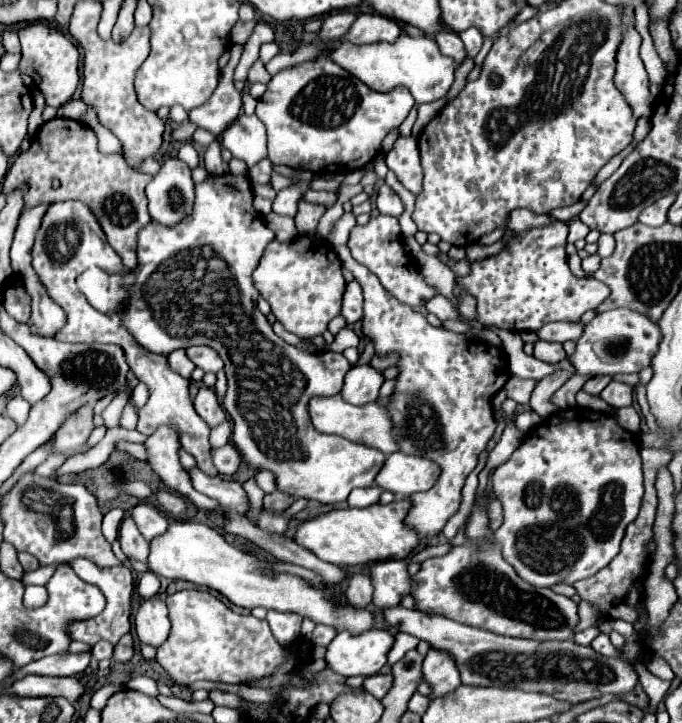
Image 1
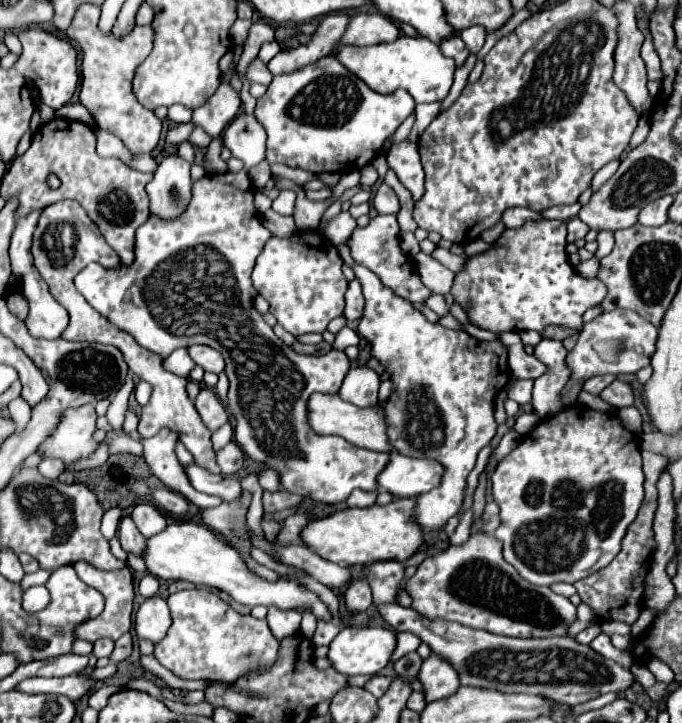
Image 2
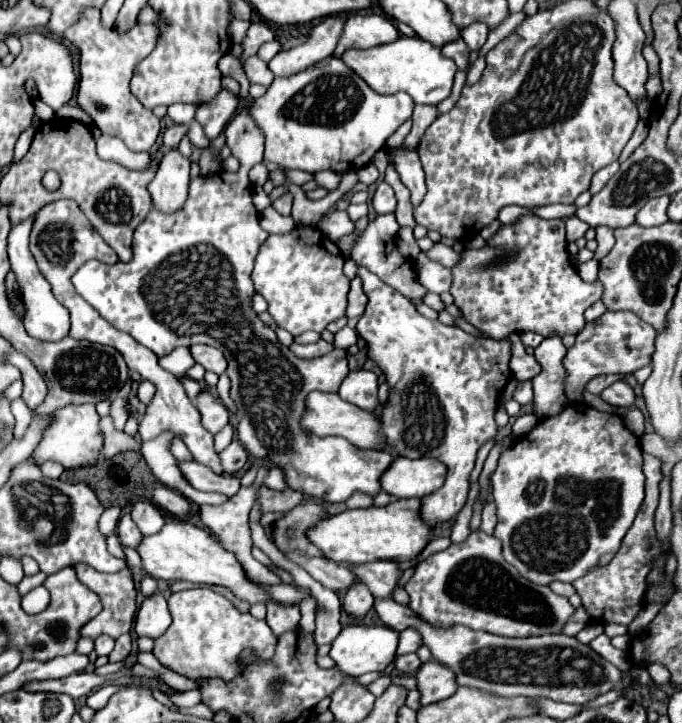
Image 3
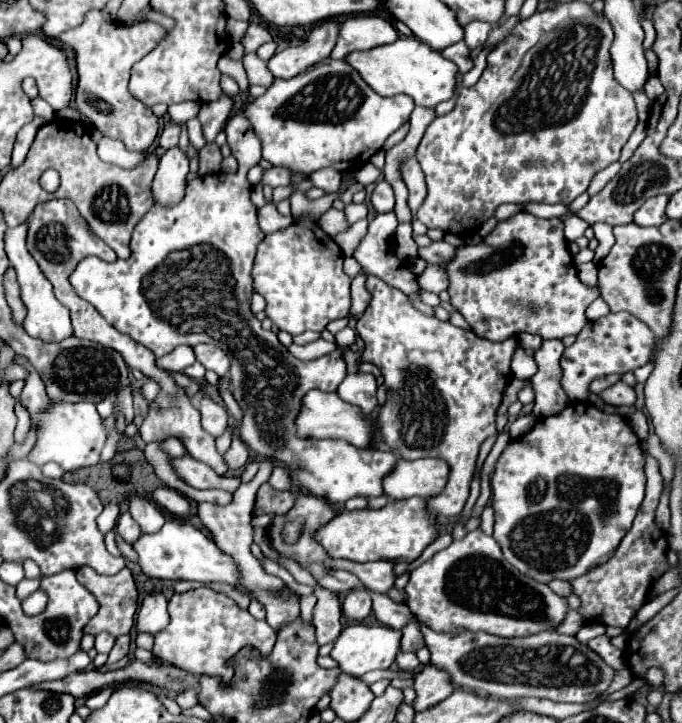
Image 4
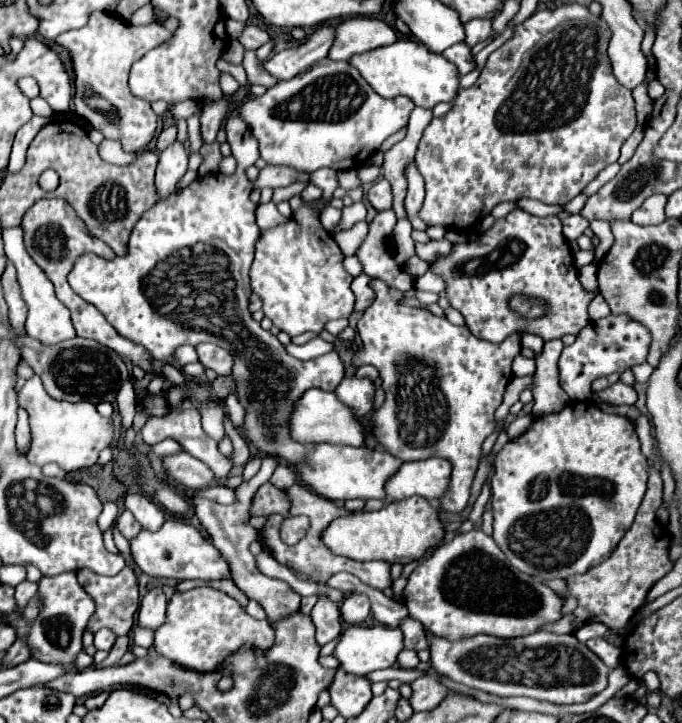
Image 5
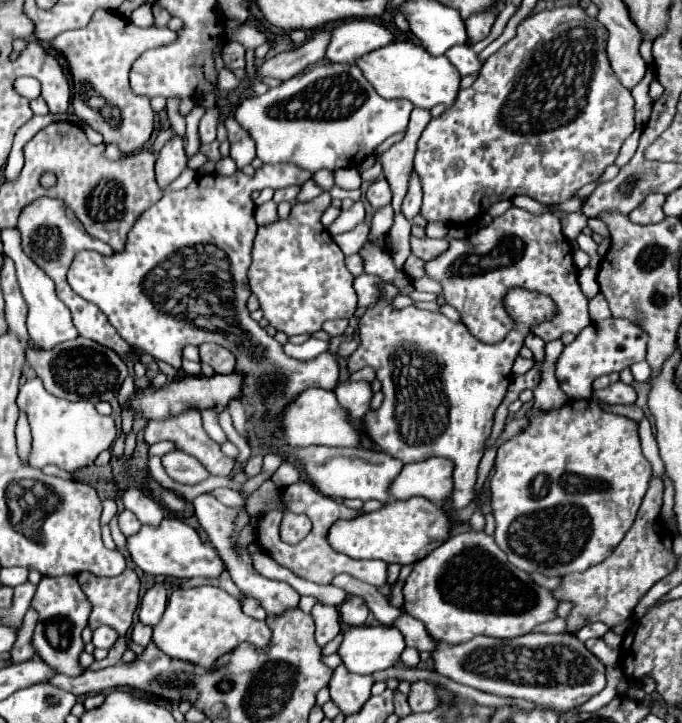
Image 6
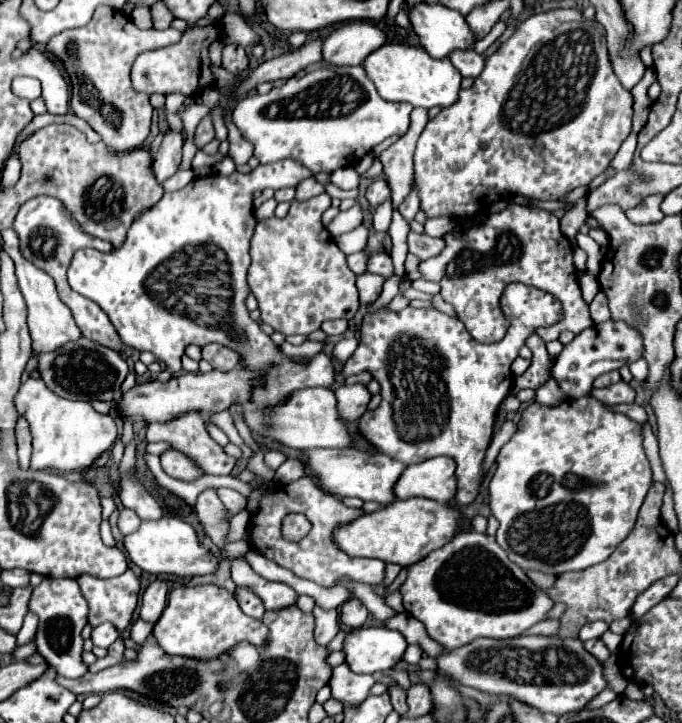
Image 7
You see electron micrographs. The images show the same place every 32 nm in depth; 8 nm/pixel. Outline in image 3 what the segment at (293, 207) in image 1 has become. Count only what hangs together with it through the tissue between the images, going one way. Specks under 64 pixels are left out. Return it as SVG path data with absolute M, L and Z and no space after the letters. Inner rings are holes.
M290 192L282 194L278 200L272 202L272 208L274 208L276 212L280 212L282 216L290 216L290 210L292 210L292 194L290 194Z

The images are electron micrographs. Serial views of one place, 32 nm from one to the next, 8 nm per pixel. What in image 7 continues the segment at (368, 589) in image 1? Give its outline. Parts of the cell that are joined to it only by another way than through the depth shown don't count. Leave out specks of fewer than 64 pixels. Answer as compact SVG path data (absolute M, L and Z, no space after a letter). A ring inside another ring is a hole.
M350 598L340 606L340 620L350 628L360 628L366 622L368 610L358 598Z

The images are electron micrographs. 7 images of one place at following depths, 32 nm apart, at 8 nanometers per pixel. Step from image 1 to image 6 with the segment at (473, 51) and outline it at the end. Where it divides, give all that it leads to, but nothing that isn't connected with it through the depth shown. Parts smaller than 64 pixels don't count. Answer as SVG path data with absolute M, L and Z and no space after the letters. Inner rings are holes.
M498 4L496 8L492 8L492 12L484 12L480 16L472 16L472 20L465 21L468 40L471 45L484 40L490 34L490 28L492 28L492 24L496 20L496 14L500 12L500 6L502 4Z

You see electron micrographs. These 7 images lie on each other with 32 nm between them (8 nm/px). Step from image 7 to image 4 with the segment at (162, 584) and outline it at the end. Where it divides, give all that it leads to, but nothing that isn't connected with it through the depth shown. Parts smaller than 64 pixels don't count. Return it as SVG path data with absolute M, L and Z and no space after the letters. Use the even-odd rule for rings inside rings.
M158 590L152 592L152 594L146 594L142 604L140 604L138 616L136 616L136 630L156 636L168 624L170 624L170 616L168 616L168 610L166 610L164 594L158 592Z

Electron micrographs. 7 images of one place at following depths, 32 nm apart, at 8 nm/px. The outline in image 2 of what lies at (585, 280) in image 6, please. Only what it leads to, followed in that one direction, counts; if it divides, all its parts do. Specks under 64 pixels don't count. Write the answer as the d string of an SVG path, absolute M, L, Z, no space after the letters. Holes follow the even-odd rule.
M592 256L590 260L584 260L578 268L580 268L580 274L582 274L584 278L594 278L596 272L598 272L598 266L600 266L600 260L598 260L596 256Z

